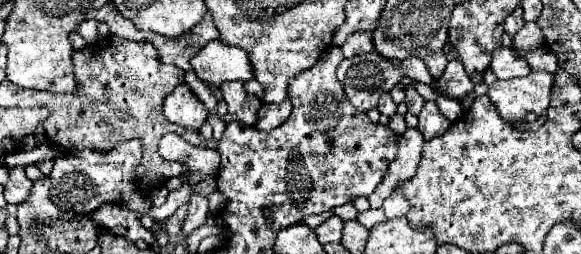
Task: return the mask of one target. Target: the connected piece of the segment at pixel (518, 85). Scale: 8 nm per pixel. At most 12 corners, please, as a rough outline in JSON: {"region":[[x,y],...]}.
{"region":[[554,75],[496,79],[488,97],[510,123],[544,115]]}

